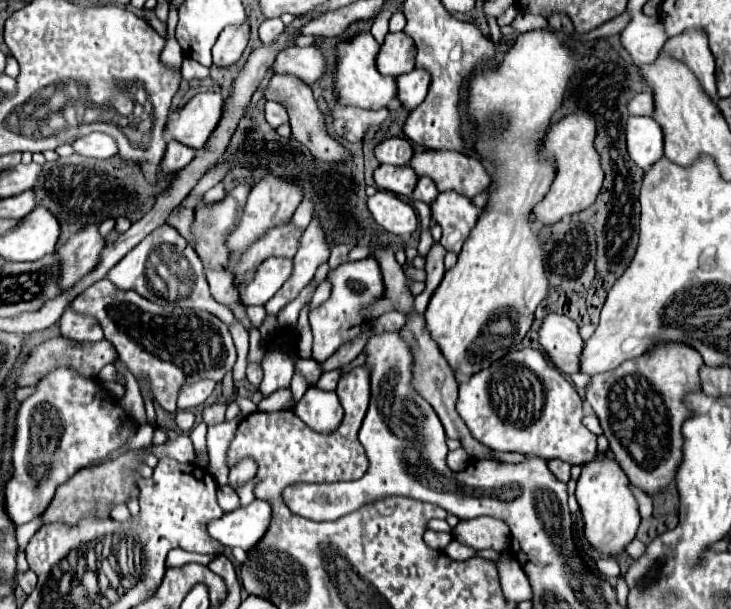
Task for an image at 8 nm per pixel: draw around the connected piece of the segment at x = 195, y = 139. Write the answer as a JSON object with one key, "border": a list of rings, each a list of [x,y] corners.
{"border":[[[203,92],[195,94],[181,110],[175,114],[167,130],[173,140],[201,150],[207,138],[213,134],[221,112],[223,112],[223,96],[219,92]]]}

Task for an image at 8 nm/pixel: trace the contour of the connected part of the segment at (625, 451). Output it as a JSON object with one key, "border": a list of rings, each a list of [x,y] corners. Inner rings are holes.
{"border":[[[661,342],[647,350],[647,354],[623,362],[619,368],[597,374],[591,378],[591,384],[587,388],[587,402],[595,410],[603,434],[609,440],[609,450],[613,452],[615,460],[627,474],[627,478],[647,494],[655,494],[667,484],[673,482],[675,470],[681,462],[681,424],[685,422],[689,410],[683,406],[685,392],[693,392],[699,386],[699,366],[703,364],[703,358],[699,352],[695,352],[691,346],[681,342]]]}

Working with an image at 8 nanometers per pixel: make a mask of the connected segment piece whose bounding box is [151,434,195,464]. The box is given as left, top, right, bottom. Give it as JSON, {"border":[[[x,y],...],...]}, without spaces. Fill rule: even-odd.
{"border":[[[179,434],[177,440],[173,440],[169,444],[155,446],[155,448],[151,448],[151,452],[158,459],[163,458],[163,456],[171,456],[172,459],[185,462],[185,464],[193,464],[193,460],[195,460],[195,450],[187,434]]]}

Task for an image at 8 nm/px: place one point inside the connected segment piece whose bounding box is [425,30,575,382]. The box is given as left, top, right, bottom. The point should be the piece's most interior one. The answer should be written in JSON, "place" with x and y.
{"place":[483,308]}

